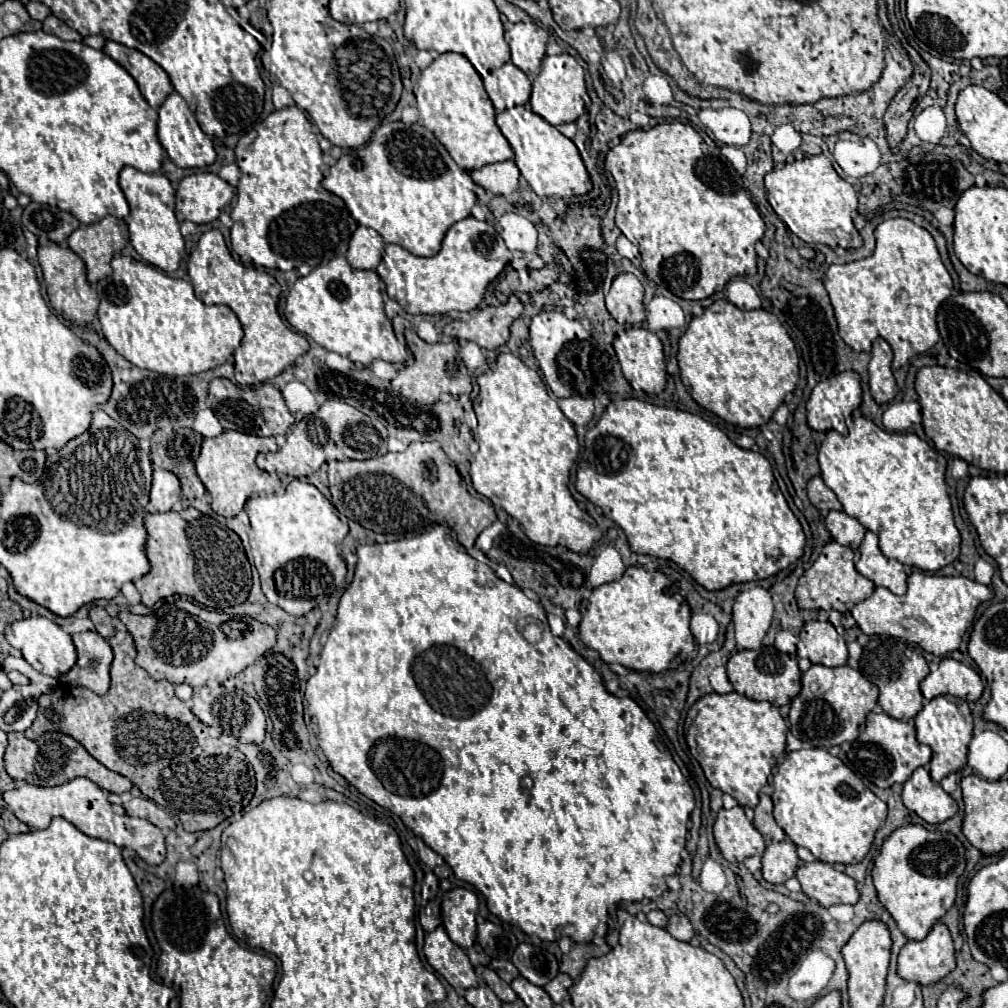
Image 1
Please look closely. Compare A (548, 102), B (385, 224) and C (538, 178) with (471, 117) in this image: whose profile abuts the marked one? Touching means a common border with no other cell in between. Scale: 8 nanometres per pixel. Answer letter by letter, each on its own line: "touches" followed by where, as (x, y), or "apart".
A: apart
B: touches (443, 146)
C: touches (503, 134)

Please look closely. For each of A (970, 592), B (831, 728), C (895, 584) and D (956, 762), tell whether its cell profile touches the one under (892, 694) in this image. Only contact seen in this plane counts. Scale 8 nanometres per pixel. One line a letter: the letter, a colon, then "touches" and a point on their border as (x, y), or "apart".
A: touches (899, 639)
B: touches (870, 682)
C: apart
D: touches (919, 711)

